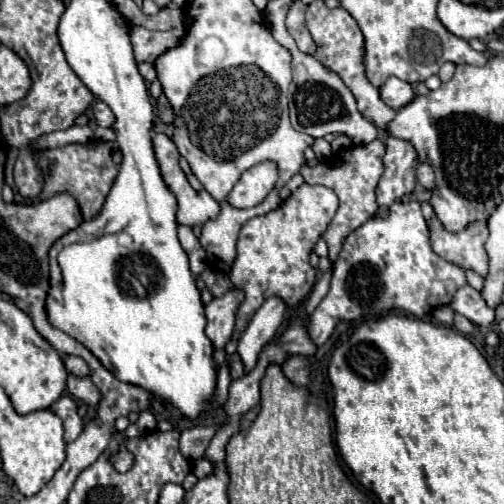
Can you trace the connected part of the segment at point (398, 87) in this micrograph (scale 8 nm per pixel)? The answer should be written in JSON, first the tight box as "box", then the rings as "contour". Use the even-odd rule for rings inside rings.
{"box":[379,78,415,110],"contour":[[[389,78],[379,92],[381,92],[381,100],[393,110],[399,110],[399,108],[407,106],[407,102],[411,102],[415,98],[415,92],[413,92],[411,84],[403,82],[399,78]]]}

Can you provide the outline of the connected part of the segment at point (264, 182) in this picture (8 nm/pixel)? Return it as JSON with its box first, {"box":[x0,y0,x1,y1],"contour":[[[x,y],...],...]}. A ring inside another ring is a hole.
{"box":[229,160,279,208],"contour":[[[271,160],[259,162],[253,168],[245,170],[241,180],[235,184],[235,188],[229,194],[231,206],[237,206],[237,208],[257,206],[275,188],[277,178],[279,178],[279,170]]]}

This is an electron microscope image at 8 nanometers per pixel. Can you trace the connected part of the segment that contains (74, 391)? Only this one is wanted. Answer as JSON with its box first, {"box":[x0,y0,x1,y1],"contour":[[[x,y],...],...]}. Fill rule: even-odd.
{"box":[67,374,101,406],"contour":[[[73,374],[67,376],[67,392],[91,406],[95,406],[101,400],[99,390],[91,382],[91,378],[75,378]]]}

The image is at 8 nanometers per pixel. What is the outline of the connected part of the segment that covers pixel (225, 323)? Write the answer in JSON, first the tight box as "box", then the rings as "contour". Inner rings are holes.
{"box":[205,290,243,348],"contour":[[[231,290],[221,298],[213,298],[205,306],[207,328],[205,334],[213,342],[213,348],[223,348],[233,332],[235,326],[235,310],[243,302],[241,290]]]}

